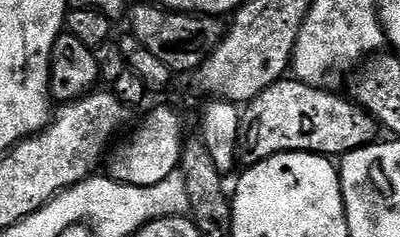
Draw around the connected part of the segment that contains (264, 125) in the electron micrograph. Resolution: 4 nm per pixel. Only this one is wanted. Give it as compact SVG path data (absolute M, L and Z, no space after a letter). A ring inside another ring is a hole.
M286 77L268 86L259 96L244 106L238 122L237 162L240 166L250 167L273 155L283 152L311 152L312 155L340 157L356 148L369 146L377 138L377 120L349 100L329 92L326 88L311 87L308 83Z

